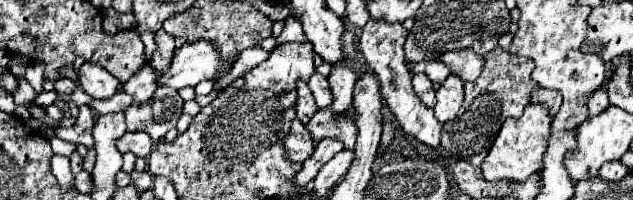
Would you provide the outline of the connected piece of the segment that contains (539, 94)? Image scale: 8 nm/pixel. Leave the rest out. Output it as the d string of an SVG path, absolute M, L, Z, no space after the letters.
M536 88L536 90L532 92L532 102L544 104L544 106L550 110L550 116L554 118L554 116L556 116L556 112L560 110L560 104L562 104L562 96L560 96L556 90Z

